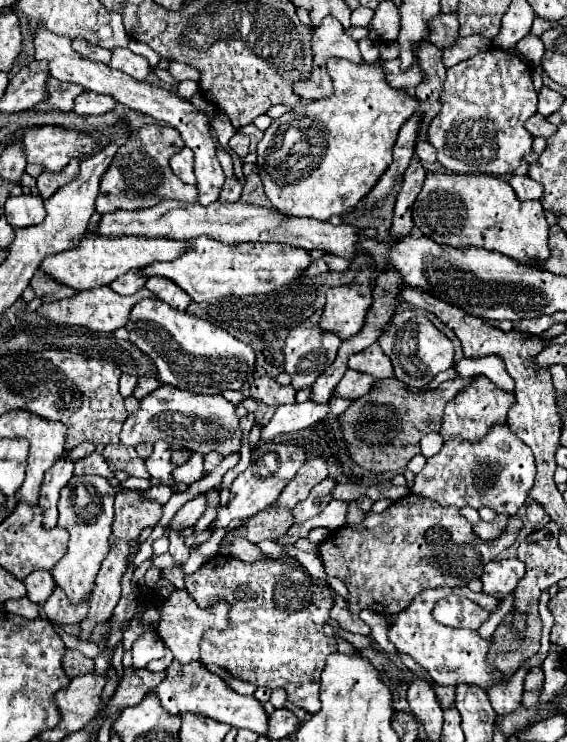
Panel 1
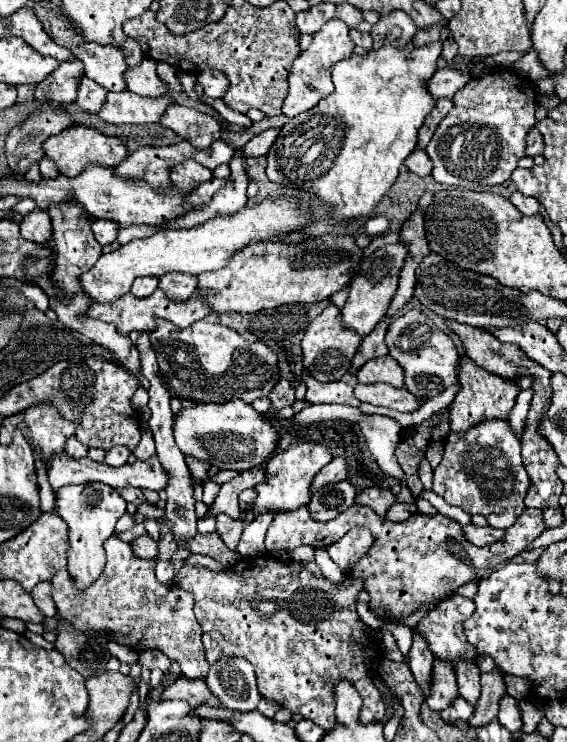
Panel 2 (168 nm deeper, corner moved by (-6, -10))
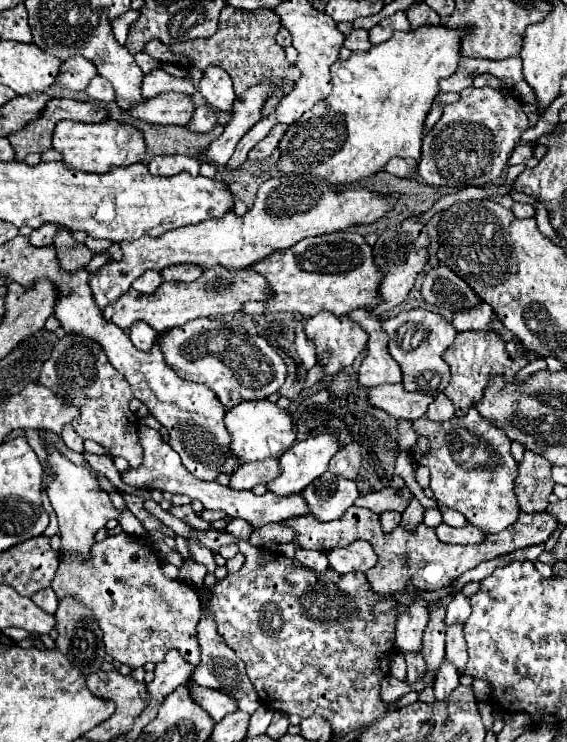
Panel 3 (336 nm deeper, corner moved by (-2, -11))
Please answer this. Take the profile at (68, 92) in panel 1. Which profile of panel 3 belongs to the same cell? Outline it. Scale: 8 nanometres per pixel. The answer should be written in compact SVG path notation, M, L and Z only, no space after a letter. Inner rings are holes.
M95 76L95 80L89 82L85 94L89 96L89 100L99 100L99 102L111 102L115 96L111 84L107 84L107 80L101 80L101 76Z

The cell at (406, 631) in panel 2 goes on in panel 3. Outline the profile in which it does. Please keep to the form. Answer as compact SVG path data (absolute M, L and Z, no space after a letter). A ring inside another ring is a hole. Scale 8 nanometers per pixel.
M396 652L390 661L390 675L406 681L406 662L402 652Z

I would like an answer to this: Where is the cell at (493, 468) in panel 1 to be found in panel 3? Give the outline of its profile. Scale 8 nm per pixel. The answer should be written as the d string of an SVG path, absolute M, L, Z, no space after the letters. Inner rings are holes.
M471 408L467 416L453 416L447 422L431 422L427 418L415 420L417 446L411 452L417 464L431 470L431 490L435 500L461 512L471 524L485 534L497 534L519 516L519 500L515 494L517 462L511 456L511 440L503 436L503 430L495 428L483 418L477 408Z

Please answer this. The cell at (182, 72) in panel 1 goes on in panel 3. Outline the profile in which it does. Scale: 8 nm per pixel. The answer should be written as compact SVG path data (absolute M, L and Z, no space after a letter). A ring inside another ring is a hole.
M217 66L207 68L199 82L199 92L205 96L205 100L211 108L233 114L235 92L233 92L231 78L225 70L221 70Z

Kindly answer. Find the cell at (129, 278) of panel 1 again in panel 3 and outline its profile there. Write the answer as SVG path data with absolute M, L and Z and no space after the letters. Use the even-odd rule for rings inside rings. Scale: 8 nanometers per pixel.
M151 270L151 272L145 272L141 278L137 278L137 280L133 282L133 288L135 288L137 292L151 294L151 292L155 292L155 288L159 288L159 284L161 284L161 274Z

